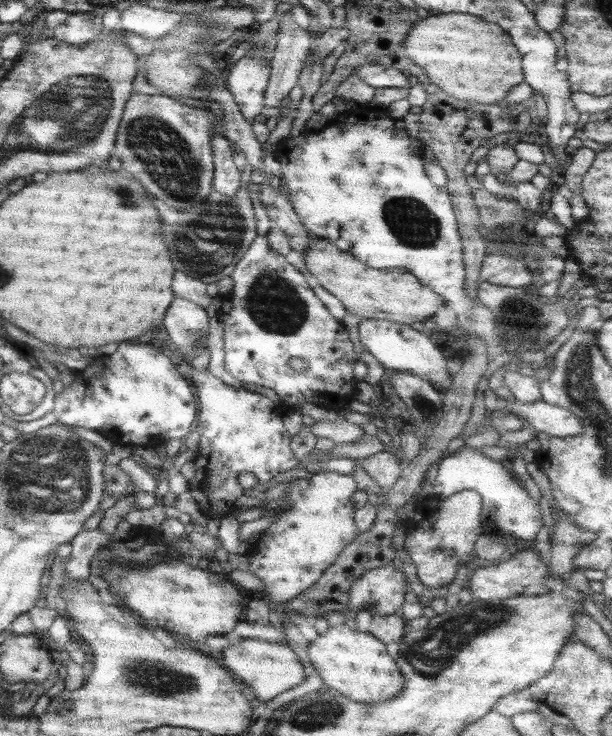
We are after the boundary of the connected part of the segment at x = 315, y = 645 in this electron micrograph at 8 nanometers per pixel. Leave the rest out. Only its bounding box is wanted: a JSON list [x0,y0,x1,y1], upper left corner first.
[307,624,406,702]

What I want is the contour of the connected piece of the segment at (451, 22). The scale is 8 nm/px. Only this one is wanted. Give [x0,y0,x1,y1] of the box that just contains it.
[403,13,521,104]

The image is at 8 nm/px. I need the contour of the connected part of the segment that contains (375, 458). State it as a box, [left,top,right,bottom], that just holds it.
[360,451,400,491]

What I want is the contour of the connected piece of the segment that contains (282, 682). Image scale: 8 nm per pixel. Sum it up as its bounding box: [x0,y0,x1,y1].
[223,638,305,702]

